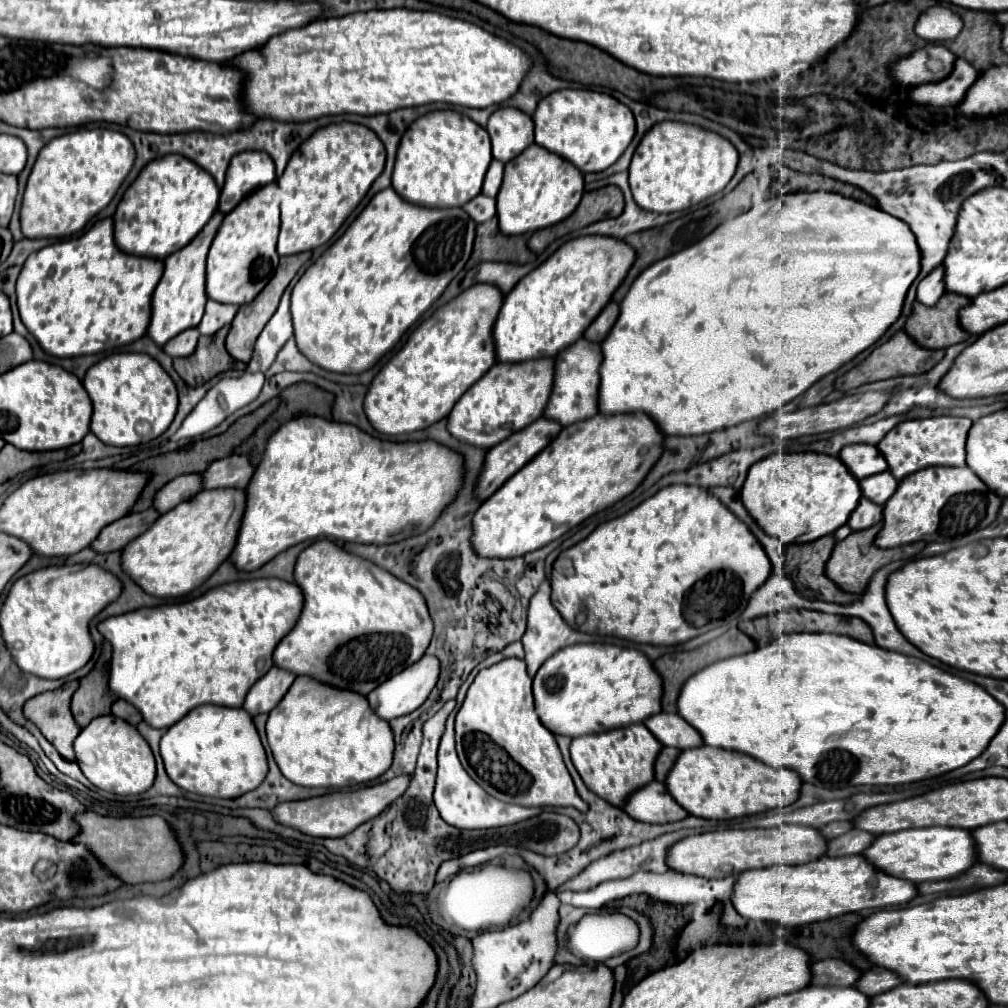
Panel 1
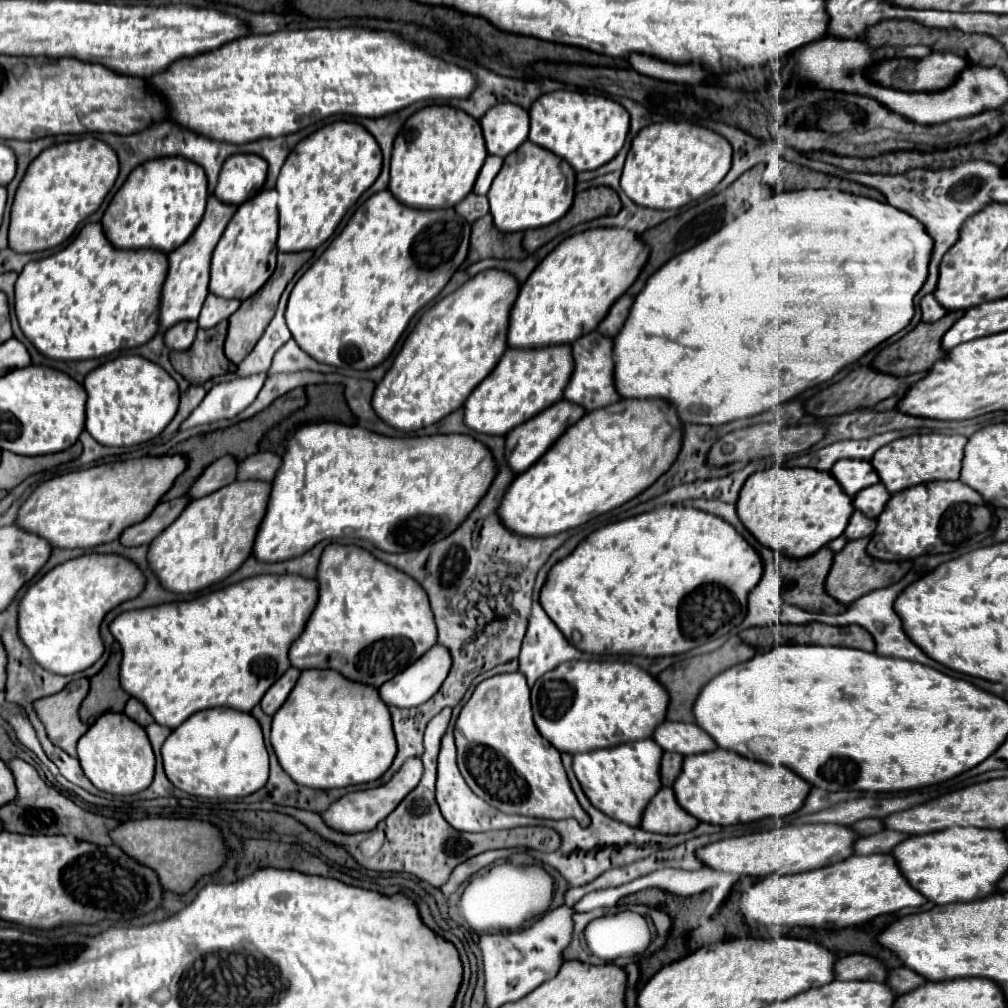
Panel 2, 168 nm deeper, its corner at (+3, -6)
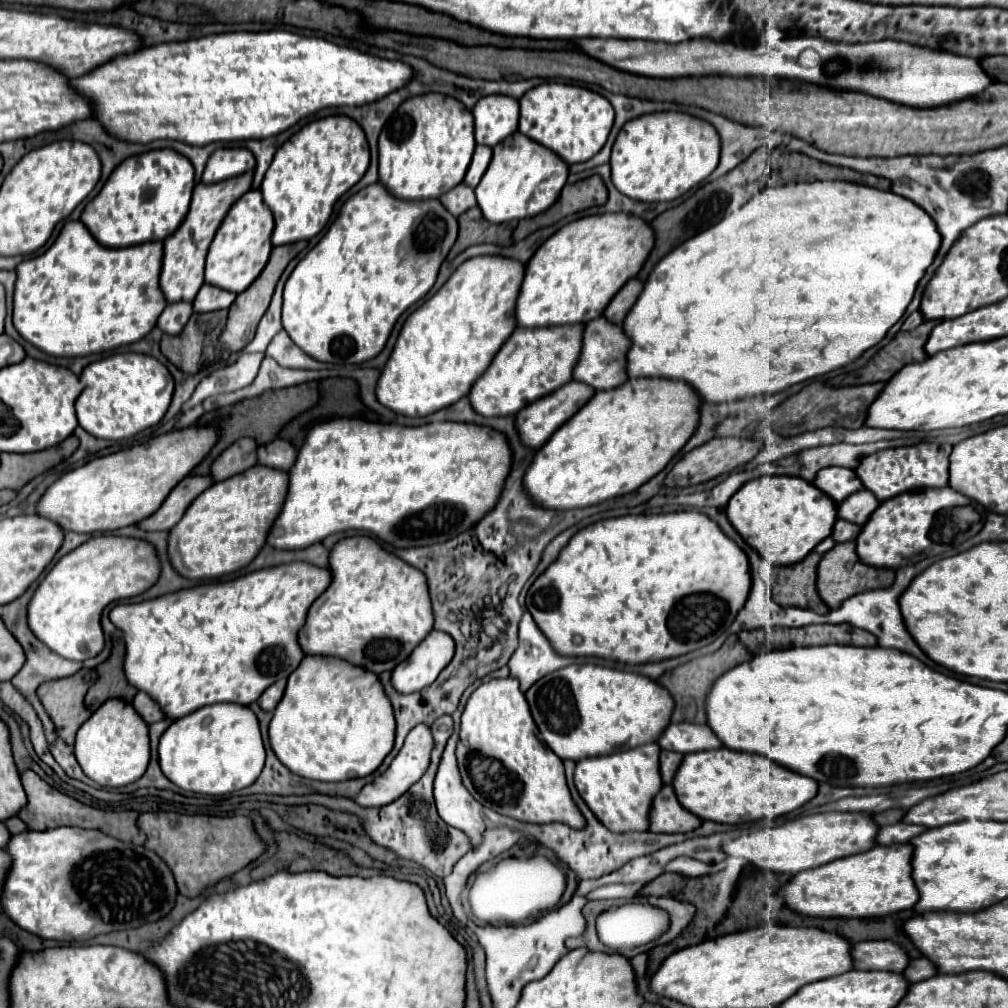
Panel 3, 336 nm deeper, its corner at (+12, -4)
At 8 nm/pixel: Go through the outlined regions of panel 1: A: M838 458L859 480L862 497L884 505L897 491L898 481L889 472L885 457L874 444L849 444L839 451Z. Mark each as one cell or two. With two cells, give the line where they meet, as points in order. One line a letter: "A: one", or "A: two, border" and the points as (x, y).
A: two, border (887, 469), (867, 475), (859, 480)

